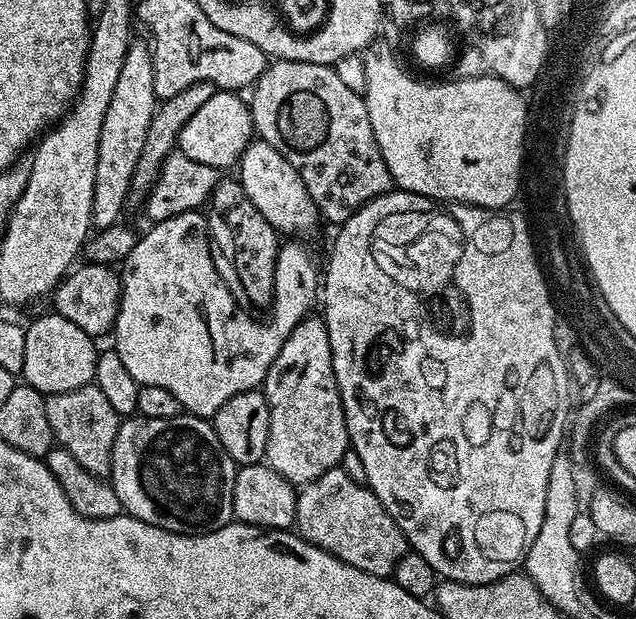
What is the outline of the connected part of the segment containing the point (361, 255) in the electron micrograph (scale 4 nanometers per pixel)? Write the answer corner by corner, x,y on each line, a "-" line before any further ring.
367,201
339,226
340,234
337,235
336,242
332,245
332,254
328,257
328,270
325,273
323,270
322,273
322,316
324,325
328,328
332,366
338,383
340,402
344,408
344,422
348,428
350,448
358,451
358,459
364,468
364,481
372,494
386,507
394,523
398,523
409,546
420,553
422,559
426,559
426,563
430,563
430,567
437,575
463,583
490,584
500,577
509,576
517,568
518,562
527,554
529,545
538,535
538,527
542,527
550,467
556,454
561,452
560,440
564,437
564,420
566,423
570,417
569,370
536,369
540,365
540,360
550,356
552,348
556,345
556,333
552,327
556,323
558,309
554,304
553,294
548,294
544,273
536,262
538,254
530,247
530,225
527,225
518,214
508,213
512,211
482,209
474,205
456,203
451,206
450,211
454,219
458,219
467,242
466,251
462,252
454,272
454,285
460,288
459,296
464,296
468,300
468,337
443,337
428,322
426,309
418,307
417,302
405,292
401,292
396,285
388,285
389,279
382,274
379,262
373,256
369,256
369,249
364,249
364,241
360,241
360,233
364,233
368,217
376,217
380,210
381,206
376,201

